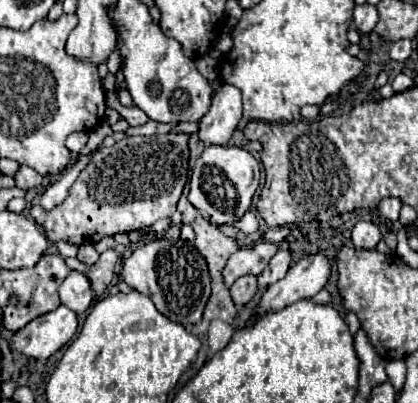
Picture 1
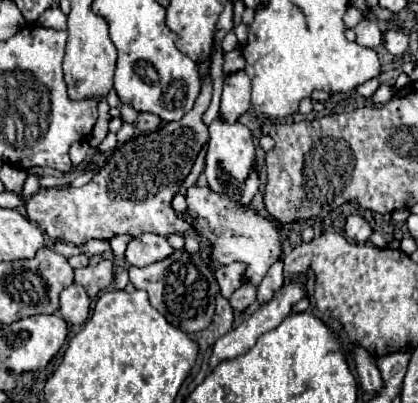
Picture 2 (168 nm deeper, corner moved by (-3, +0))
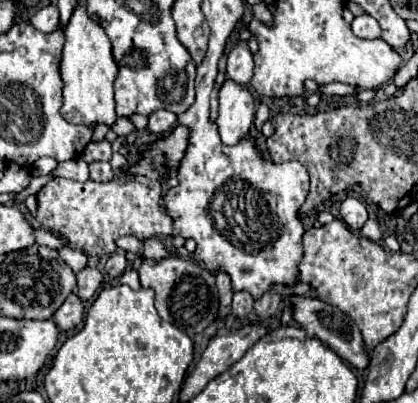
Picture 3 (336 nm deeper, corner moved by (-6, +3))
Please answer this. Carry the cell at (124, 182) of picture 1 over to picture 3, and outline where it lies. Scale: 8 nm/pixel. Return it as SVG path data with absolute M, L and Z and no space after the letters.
M178 125L172 129L168 139L156 141L148 151L144 151L142 159L130 169L126 179L114 179L110 183L94 183L94 181L72 181L64 177L54 177L48 181L36 195L38 199L38 223L52 231L60 233L68 241L72 249L80 249L86 255L112 255L116 247L116 239L124 235L134 235L144 241L156 235L172 235L172 219L160 209L162 197L162 181L166 175L174 173L184 157L188 147L188 129Z

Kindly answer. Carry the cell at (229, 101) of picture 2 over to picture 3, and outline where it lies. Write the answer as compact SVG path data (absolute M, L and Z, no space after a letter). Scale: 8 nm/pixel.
M234 41L234 45L228 51L226 75L240 85L248 85L252 79L252 71L254 71L254 63L252 63L248 41Z

